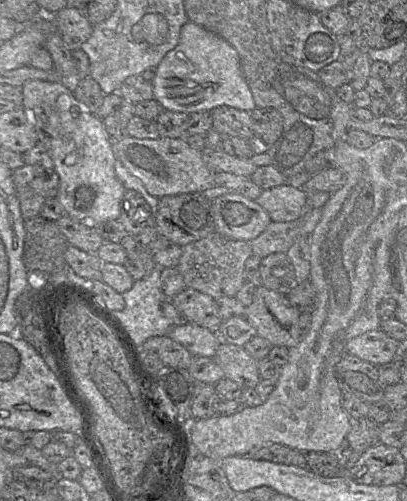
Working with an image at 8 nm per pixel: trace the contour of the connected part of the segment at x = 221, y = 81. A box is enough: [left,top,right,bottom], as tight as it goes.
[152,21,256,115]

